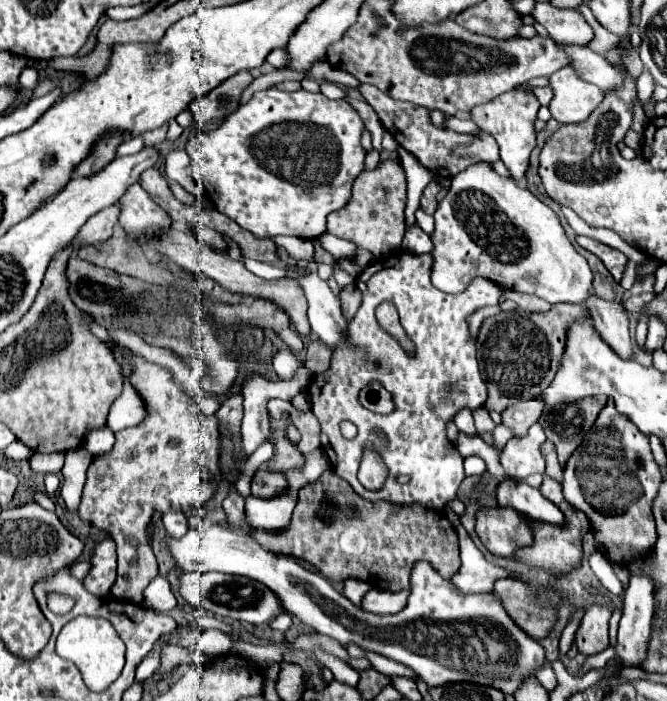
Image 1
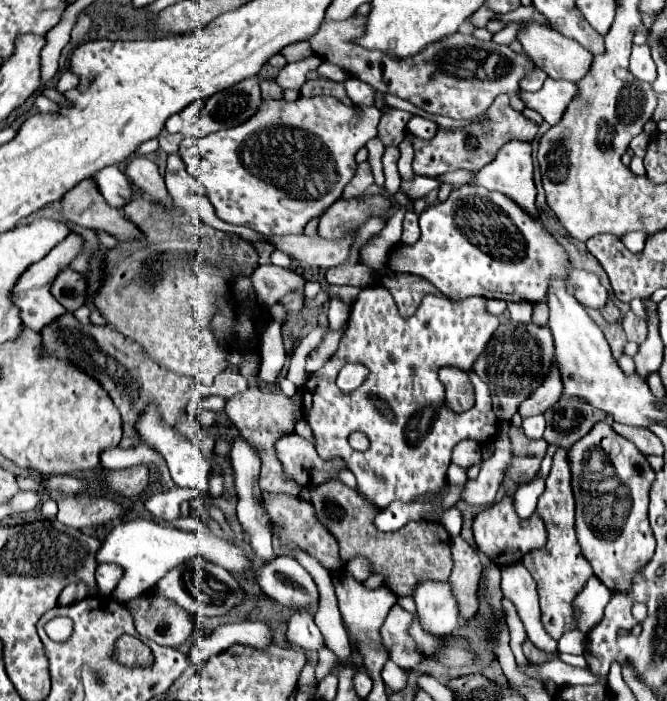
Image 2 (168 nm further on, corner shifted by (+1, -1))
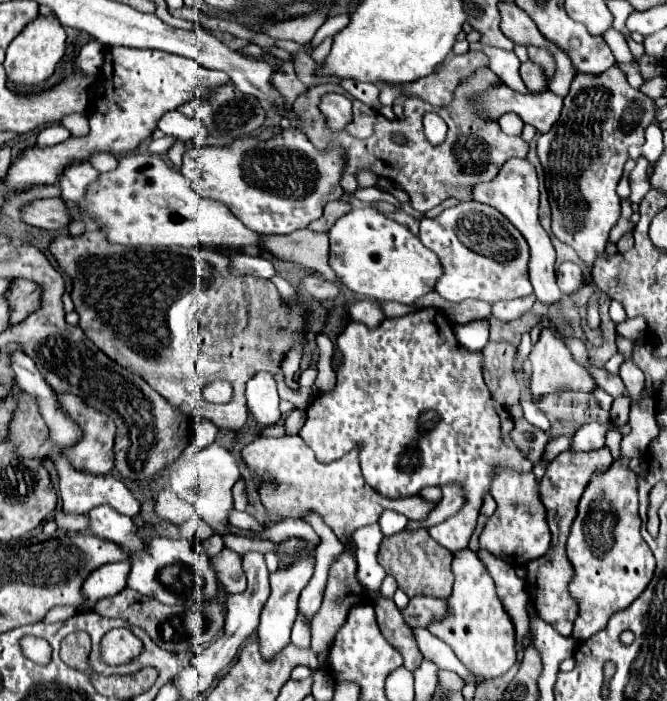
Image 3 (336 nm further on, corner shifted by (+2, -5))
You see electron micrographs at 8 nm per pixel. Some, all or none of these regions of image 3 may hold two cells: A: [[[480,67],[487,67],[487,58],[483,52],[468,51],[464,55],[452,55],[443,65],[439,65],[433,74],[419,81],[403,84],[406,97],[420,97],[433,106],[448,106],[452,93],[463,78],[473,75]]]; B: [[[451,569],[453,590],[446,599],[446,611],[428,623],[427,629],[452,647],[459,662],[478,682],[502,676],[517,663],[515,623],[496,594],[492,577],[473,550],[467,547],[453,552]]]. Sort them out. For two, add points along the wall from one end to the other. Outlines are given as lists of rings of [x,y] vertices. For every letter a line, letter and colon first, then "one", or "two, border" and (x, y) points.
A: one
B: one

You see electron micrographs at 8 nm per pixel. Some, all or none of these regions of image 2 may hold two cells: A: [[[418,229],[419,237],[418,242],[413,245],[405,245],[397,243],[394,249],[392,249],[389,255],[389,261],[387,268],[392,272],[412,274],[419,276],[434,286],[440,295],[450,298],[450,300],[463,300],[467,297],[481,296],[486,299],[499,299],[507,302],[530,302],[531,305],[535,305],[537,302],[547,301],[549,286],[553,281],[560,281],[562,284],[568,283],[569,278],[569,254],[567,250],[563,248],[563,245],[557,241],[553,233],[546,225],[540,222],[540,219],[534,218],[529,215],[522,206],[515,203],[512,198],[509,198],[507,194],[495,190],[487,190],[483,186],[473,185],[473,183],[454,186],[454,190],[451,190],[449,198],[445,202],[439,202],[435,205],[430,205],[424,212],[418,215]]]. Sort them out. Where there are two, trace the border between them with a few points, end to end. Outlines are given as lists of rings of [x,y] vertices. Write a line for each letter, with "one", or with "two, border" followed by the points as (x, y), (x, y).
A: one

